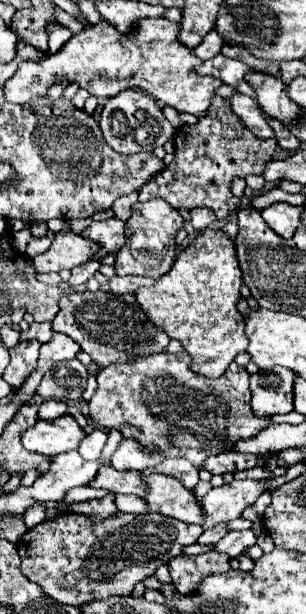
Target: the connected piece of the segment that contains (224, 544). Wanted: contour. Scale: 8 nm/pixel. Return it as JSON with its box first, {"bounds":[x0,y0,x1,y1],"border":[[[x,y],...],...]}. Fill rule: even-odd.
{"bounds":[216,530,256,558],"border":[[[232,530],[216,544],[216,550],[228,554],[230,558],[236,558],[244,548],[250,548],[254,544],[256,544],[256,536],[252,530]]]}

